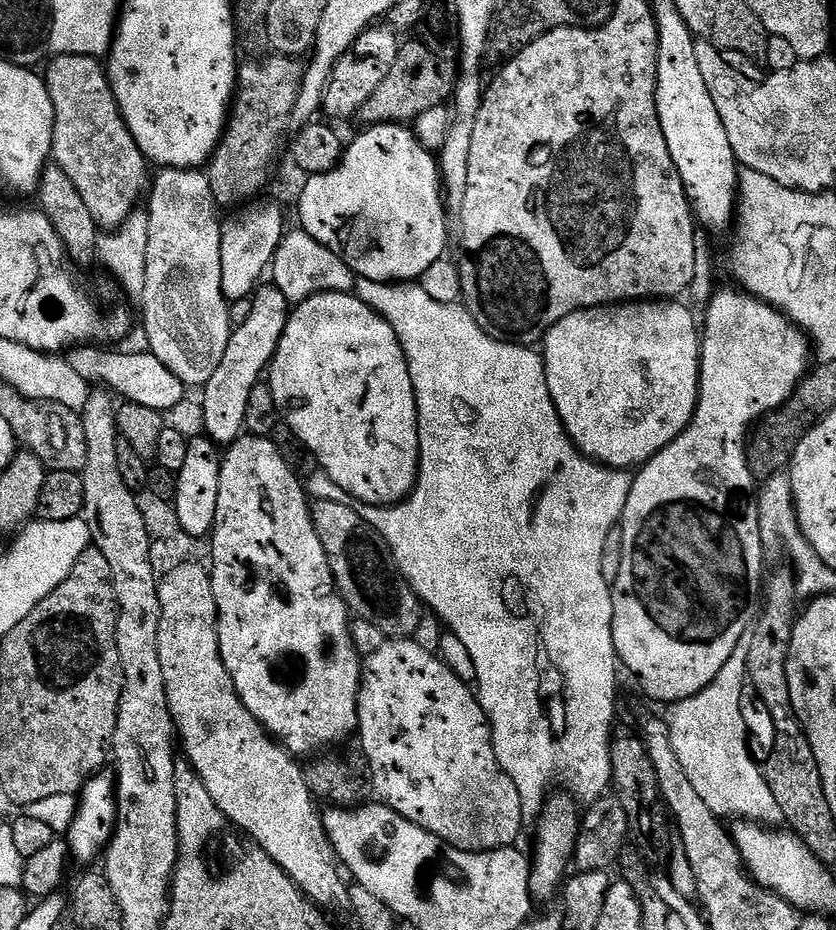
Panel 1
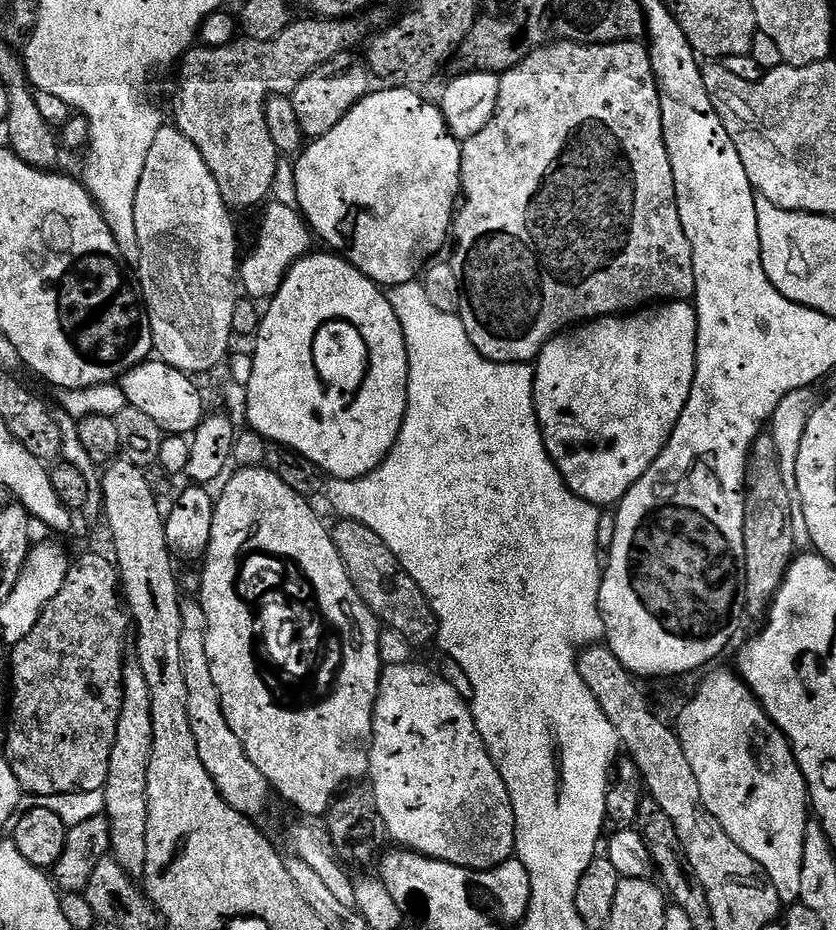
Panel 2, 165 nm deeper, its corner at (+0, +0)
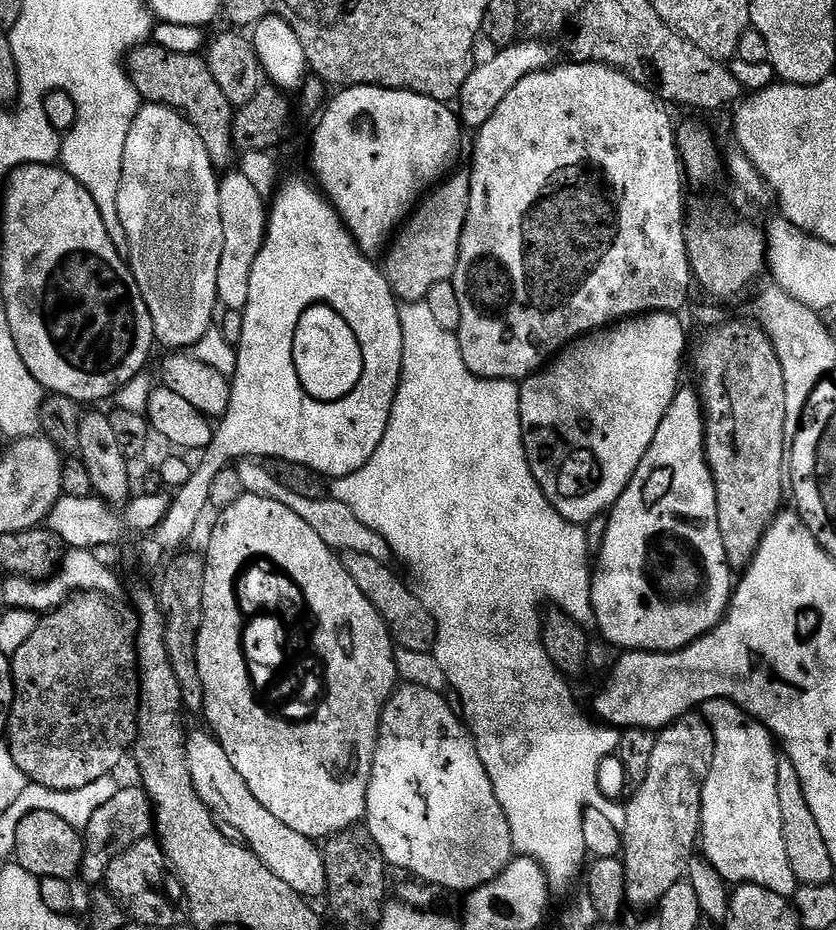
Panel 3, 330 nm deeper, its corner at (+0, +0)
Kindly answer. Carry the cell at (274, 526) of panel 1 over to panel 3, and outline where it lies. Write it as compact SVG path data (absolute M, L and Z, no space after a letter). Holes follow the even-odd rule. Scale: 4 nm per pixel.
M245 494L234 502L234 506L219 513L220 521L212 528L212 541L206 551L206 578L202 606L204 617L200 627L200 637L196 643L196 665L200 681L204 687L203 719L208 719L216 741L226 750L234 770L242 774L242 782L250 786L250 794L278 818L278 822L298 830L306 838L317 842L327 841L329 836L338 834L347 828L355 828L365 819L368 811L368 787L372 777L372 763L376 753L376 739L380 737L380 719L384 707L398 687L396 675L397 645L394 643L388 624L378 614L378 610L358 590L354 578L344 569L344 561L333 552L294 510L282 506L282 502L261 496Z

